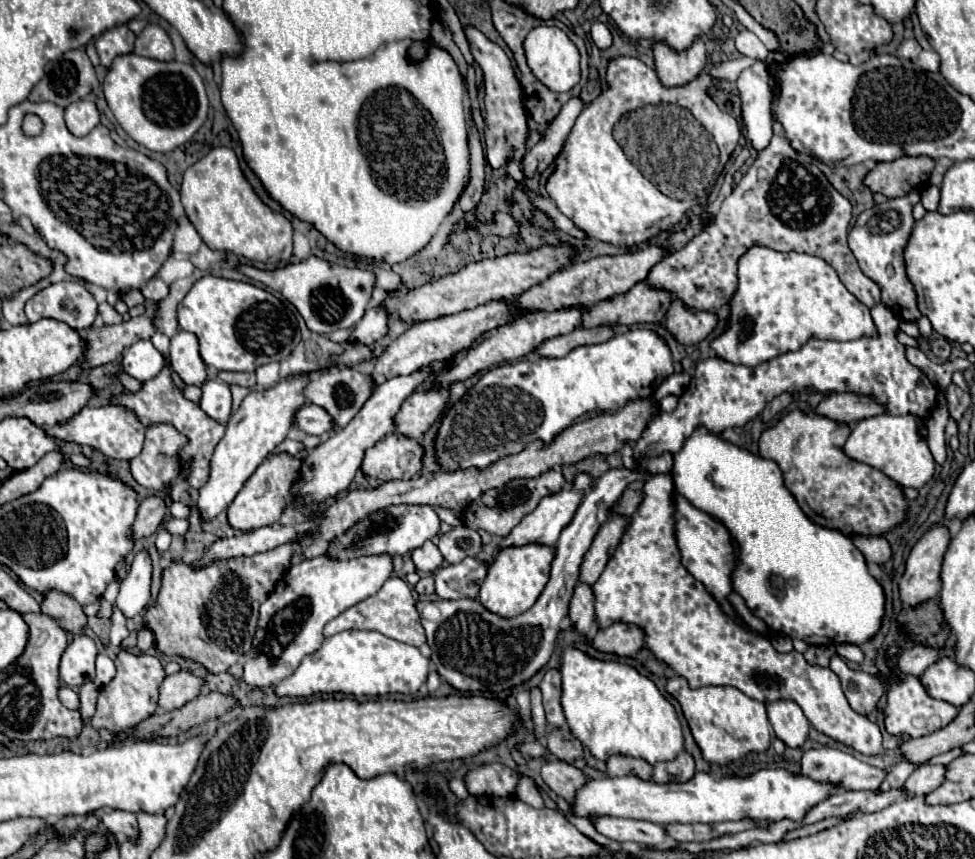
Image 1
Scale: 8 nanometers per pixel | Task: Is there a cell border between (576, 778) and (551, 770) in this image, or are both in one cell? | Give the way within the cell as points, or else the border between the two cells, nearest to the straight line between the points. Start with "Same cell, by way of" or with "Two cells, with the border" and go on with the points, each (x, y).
Same cell, by way of (576, 777)

